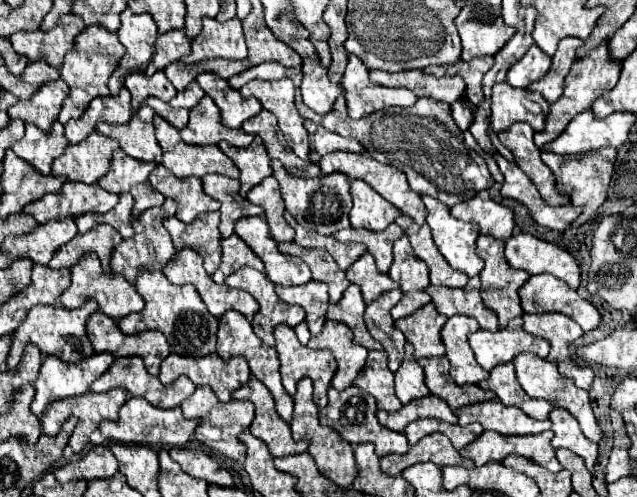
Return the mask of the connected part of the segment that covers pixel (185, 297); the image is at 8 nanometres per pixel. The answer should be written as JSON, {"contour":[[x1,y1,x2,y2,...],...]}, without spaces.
{"contour":[[139,271,135,287,145,299,145,307,139,313,127,315,119,321,119,329,125,335,135,335,141,331,161,331,173,353,185,357,203,357,215,351,217,319,207,311,199,293,191,285,173,285,165,279,163,271]]}

